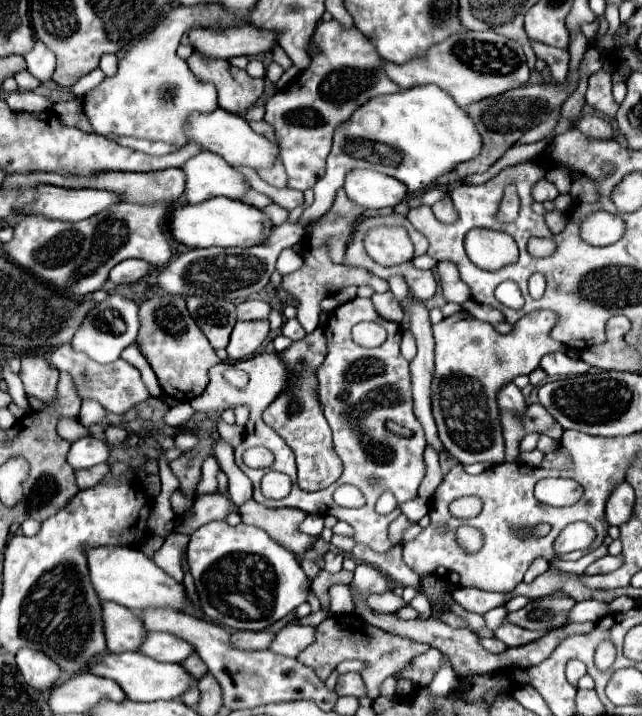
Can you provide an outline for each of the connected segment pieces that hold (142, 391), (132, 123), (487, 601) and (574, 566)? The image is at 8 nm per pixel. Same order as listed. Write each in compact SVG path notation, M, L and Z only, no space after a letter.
M65 344L51 352L51 364L59 372L71 374L71 378L75 382L75 390L81 400L95 400L113 414L125 414L127 410L135 408L139 402L143 402L151 396L147 386L141 380L139 370L125 360L115 360L111 364L99 364L99 362L87 358L87 354L79 354L71 346Z
M219 6L169 8L153 28L153 32L133 41L119 60L119 70L113 78L105 78L99 86L85 94L85 116L91 128L101 134L133 136L143 140L161 140L175 146L187 144L187 118L191 112L209 114L219 106L217 90L211 82L197 80L185 60L177 56L179 40L193 26L209 26L219 22L235 26L235 16Z
M455 588L451 596L465 610L471 610L471 612L477 612L477 614L485 614L491 608L497 608L497 606L505 604L503 594L483 592L483 590L475 590L475 588Z
M599 546L597 550L589 552L589 554L587 554L587 556L583 556L581 560L577 561L552 560L550 563L553 564L553 566L567 573L583 574L583 572L585 572L585 568L587 568L587 566L589 566L591 562L595 562L597 558L601 558L601 556L605 556L605 554L607 554L607 546Z

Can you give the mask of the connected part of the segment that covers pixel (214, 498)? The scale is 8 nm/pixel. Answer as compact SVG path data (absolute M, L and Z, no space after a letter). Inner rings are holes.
M203 494L203 496L197 496L197 502L193 504L193 508L181 520L181 532L183 534L191 534L193 530L203 526L205 522L225 520L225 516L231 510L233 510L233 506L231 506L229 498L225 498L221 494Z

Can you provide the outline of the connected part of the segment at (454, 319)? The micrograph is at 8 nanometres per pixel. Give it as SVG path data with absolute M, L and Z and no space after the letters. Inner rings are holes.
M461 310L449 318L443 318L439 324L433 324L433 416L445 450L461 464L489 462L495 466L505 460L497 392L513 378L533 372L539 366L543 354L565 348L563 344L549 338L549 330L555 326L555 322L555 312L539 310L523 316L515 324L513 332L499 334L491 324L481 322L469 312Z

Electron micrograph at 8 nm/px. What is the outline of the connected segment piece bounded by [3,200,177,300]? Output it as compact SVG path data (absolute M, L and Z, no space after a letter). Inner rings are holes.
M177 200L157 204L121 202L81 222L55 222L49 218L25 216L15 226L15 238L3 244L3 252L13 264L31 270L61 294L81 300L99 290L109 270L127 258L141 258L151 266L165 266L169 262L171 246L169 240L165 246L165 222L169 222L175 204Z

